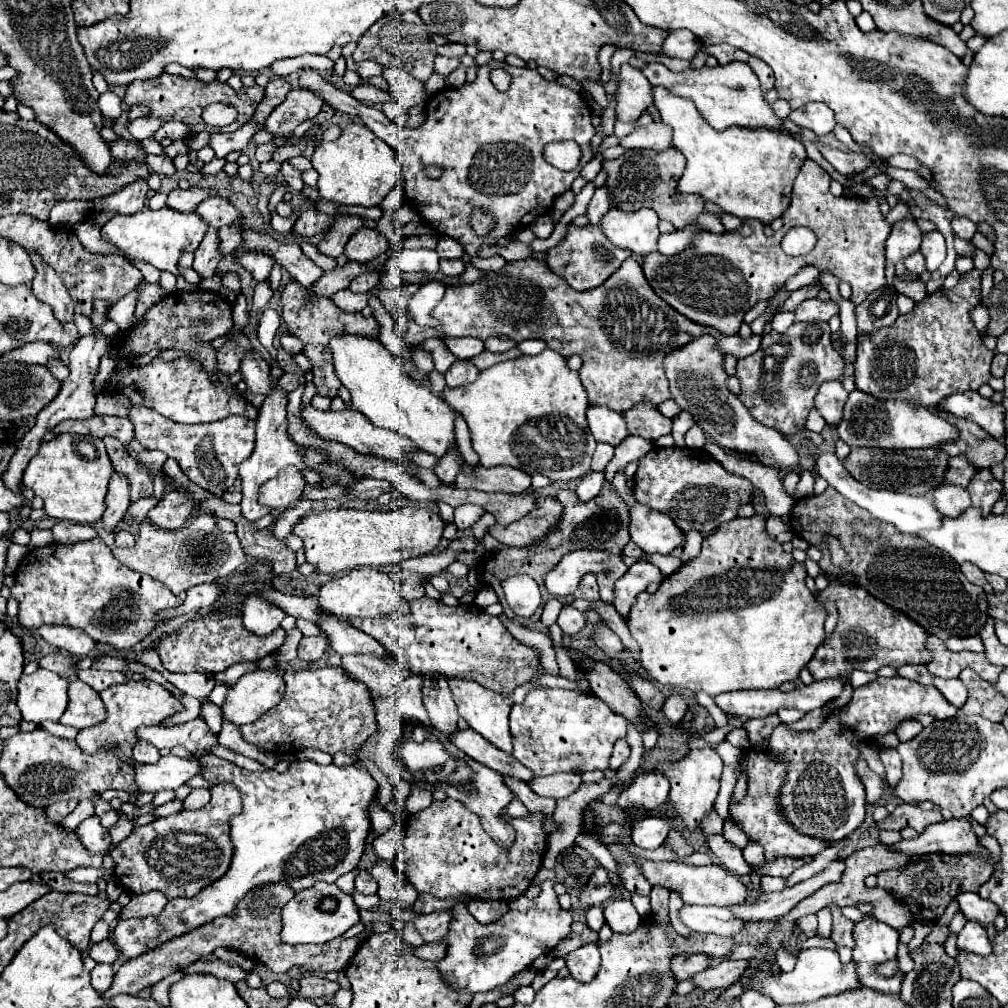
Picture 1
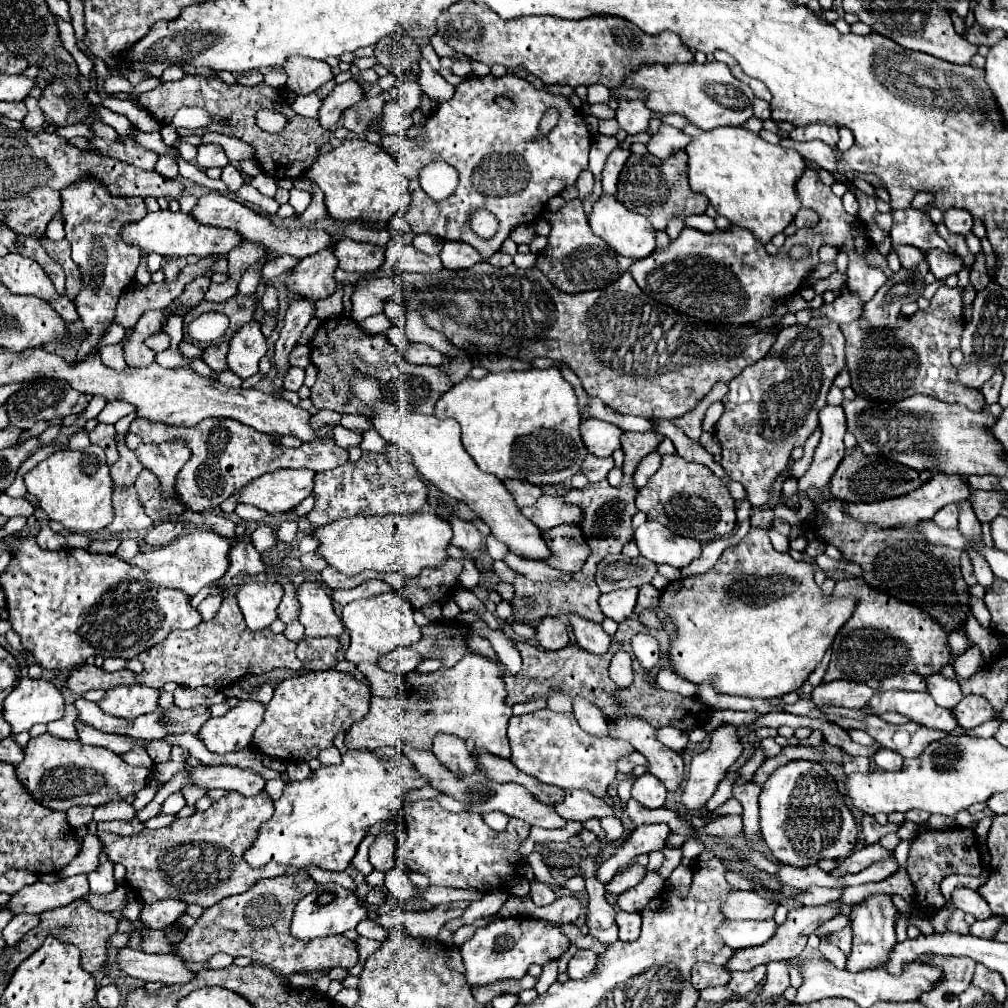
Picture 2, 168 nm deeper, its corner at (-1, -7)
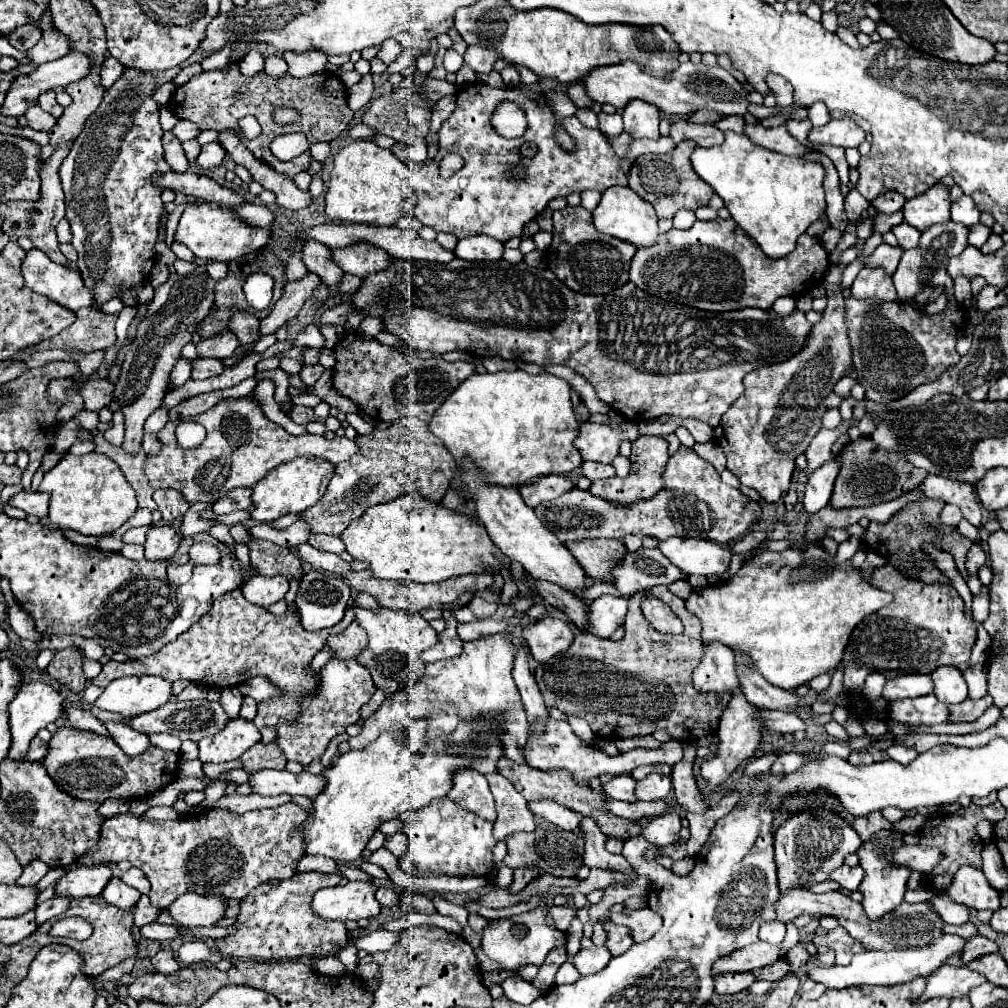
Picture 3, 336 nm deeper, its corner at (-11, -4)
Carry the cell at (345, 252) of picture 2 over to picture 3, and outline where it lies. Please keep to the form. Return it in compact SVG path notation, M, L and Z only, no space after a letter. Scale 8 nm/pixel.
M352 244L340 250L330 250L332 260L346 272L346 274L356 274L360 278L374 274L378 270L388 268L390 256L384 250L378 250L372 244Z

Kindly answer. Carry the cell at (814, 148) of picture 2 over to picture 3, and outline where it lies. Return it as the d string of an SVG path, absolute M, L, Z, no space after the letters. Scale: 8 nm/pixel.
M744 124L744 134L758 146L768 148L772 152L790 154L790 156L802 156L808 152L806 146L802 146L796 138L790 136L786 126L778 128L764 128L762 124Z

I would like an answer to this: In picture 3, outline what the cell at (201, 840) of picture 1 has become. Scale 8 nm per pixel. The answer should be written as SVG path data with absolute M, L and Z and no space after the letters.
M288 802L278 808L252 810L246 814L232 814L226 810L208 810L198 818L188 820L144 820L132 812L118 814L102 826L100 842L80 858L80 864L94 866L104 862L130 860L136 868L144 870L152 890L150 902L156 908L168 908L180 894L198 892L198 894L216 894L224 898L242 900L250 890L264 884L270 878L290 878L294 876L294 866L304 856L304 838L300 838L300 826L308 820L308 814L294 802Z

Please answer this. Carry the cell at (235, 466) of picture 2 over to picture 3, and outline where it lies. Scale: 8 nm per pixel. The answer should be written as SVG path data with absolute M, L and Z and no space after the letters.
M248 398L236 400L222 400L210 410L190 418L206 428L206 438L196 450L184 450L174 442L174 428L178 422L170 420L160 432L158 440L162 442L160 454L148 456L144 464L144 474L148 484L158 488L174 488L178 490L188 502L218 502L228 490L238 486L252 486L262 480L274 466L288 462L298 456L318 456L330 460L332 464L348 460L358 448L354 440L348 438L332 438L326 440L324 436L304 434L292 436L278 424L270 422L262 408Z

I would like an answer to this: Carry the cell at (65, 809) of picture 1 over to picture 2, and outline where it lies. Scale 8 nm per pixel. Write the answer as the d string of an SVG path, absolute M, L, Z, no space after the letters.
M74 807L66 811L66 821L70 827L88 825L92 821L92 813L94 813L94 807Z

